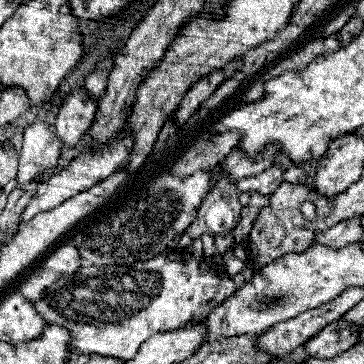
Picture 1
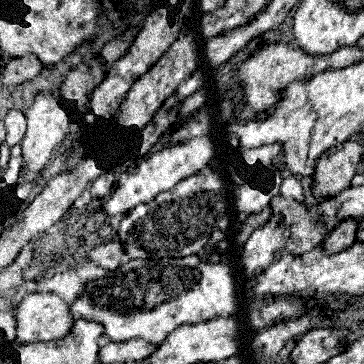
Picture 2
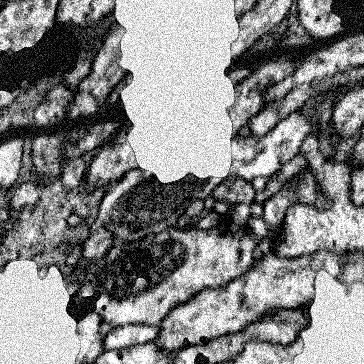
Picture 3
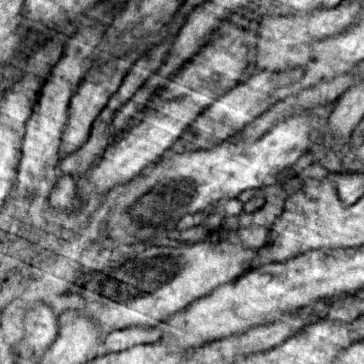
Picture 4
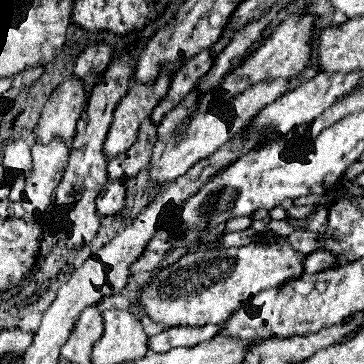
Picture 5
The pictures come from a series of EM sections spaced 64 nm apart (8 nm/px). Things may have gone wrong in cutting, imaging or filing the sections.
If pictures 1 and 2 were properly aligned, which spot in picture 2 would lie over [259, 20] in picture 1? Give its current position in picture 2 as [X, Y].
[252, 5]

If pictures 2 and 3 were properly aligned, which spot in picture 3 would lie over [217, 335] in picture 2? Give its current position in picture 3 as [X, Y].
[198, 315]

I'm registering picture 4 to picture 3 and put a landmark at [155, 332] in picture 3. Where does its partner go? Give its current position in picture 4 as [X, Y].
[144, 338]

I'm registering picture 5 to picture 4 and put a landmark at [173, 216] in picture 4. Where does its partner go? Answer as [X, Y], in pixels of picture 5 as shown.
[218, 220]

